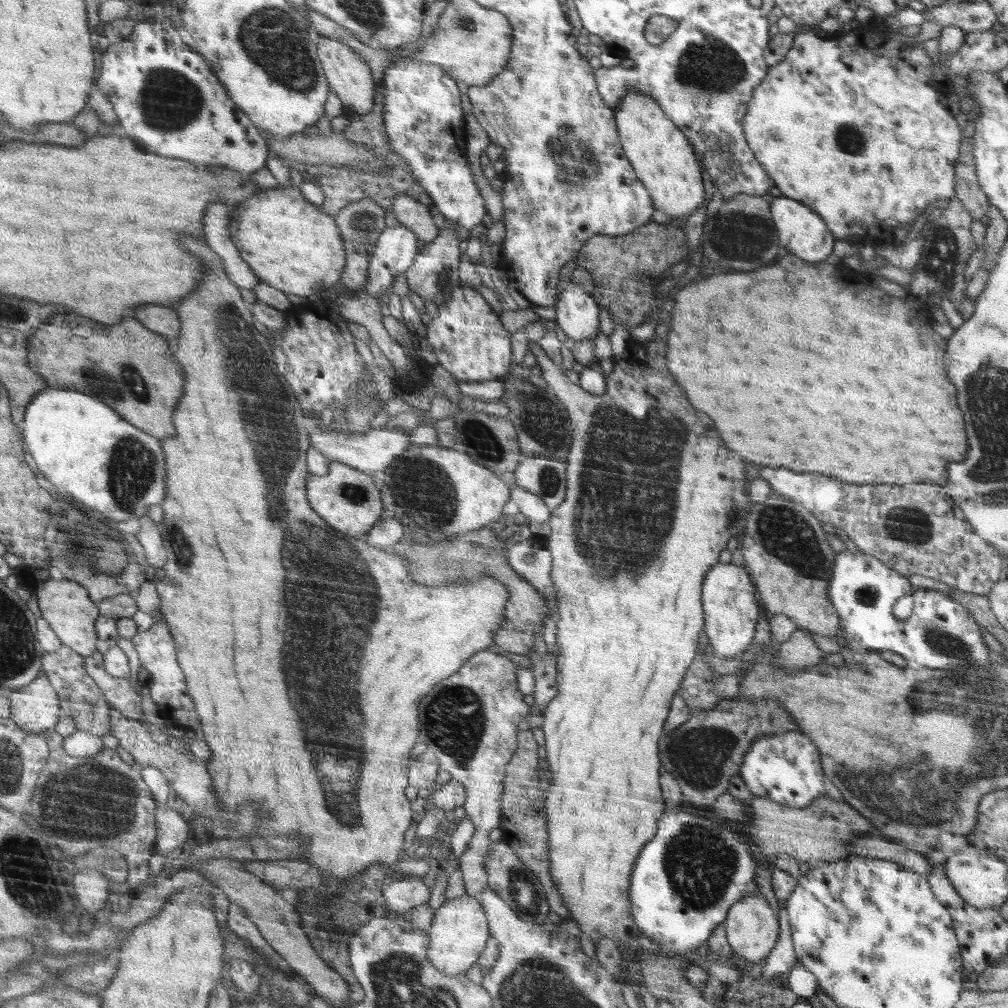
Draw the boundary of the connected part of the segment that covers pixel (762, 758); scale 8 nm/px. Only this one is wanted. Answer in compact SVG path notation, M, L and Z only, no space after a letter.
M788 729L760 735L744 754L739 775L754 797L770 798L784 807L805 808L824 795L822 755L812 739Z

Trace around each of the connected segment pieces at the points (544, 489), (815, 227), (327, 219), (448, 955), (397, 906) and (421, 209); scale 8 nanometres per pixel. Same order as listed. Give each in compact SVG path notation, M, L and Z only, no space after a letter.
M528 456L512 473L515 484L539 496L549 509L563 504L566 494L566 464L554 457Z
M787 196L774 197L771 202L771 215L779 234L779 243L782 248L786 246L788 252L813 263L822 263L822 260L832 254L836 237L827 226L826 220L807 204Z
M280 186L274 189L258 191L240 204L240 220L238 228L248 238L234 238L242 250L242 257L248 265L259 275L260 282L296 296L323 295L326 288L332 288L338 280L342 280L347 266L346 250L344 250L343 233L338 224L334 224L334 217L316 208L315 203L306 200L300 190L293 186Z
M466 894L444 901L435 910L435 920L432 921L429 931L428 959L444 975L466 973L470 966L478 960L480 952L484 950L491 936L490 919L483 909L482 899L479 896L473 897Z
M396 877L381 887L388 910L404 915L414 907L428 903L430 889L420 877Z
M396 193L393 206L397 221L415 231L426 246L438 236L439 229L432 220L430 208L424 206L418 199L404 193Z

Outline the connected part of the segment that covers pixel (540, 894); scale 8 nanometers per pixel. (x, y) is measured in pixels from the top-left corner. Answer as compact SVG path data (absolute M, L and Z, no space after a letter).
M501 839L500 842L490 842L490 853L484 859L484 868L487 870L488 883L487 888L492 889L496 894L499 894L508 906L514 908L516 914L519 915L525 923L540 923L546 918L546 914L550 912L550 906L546 901L546 891L540 884L539 878L536 877L535 871L527 866L516 854L514 843L509 843Z

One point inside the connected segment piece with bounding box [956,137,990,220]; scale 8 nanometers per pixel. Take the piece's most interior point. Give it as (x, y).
(968, 190)

